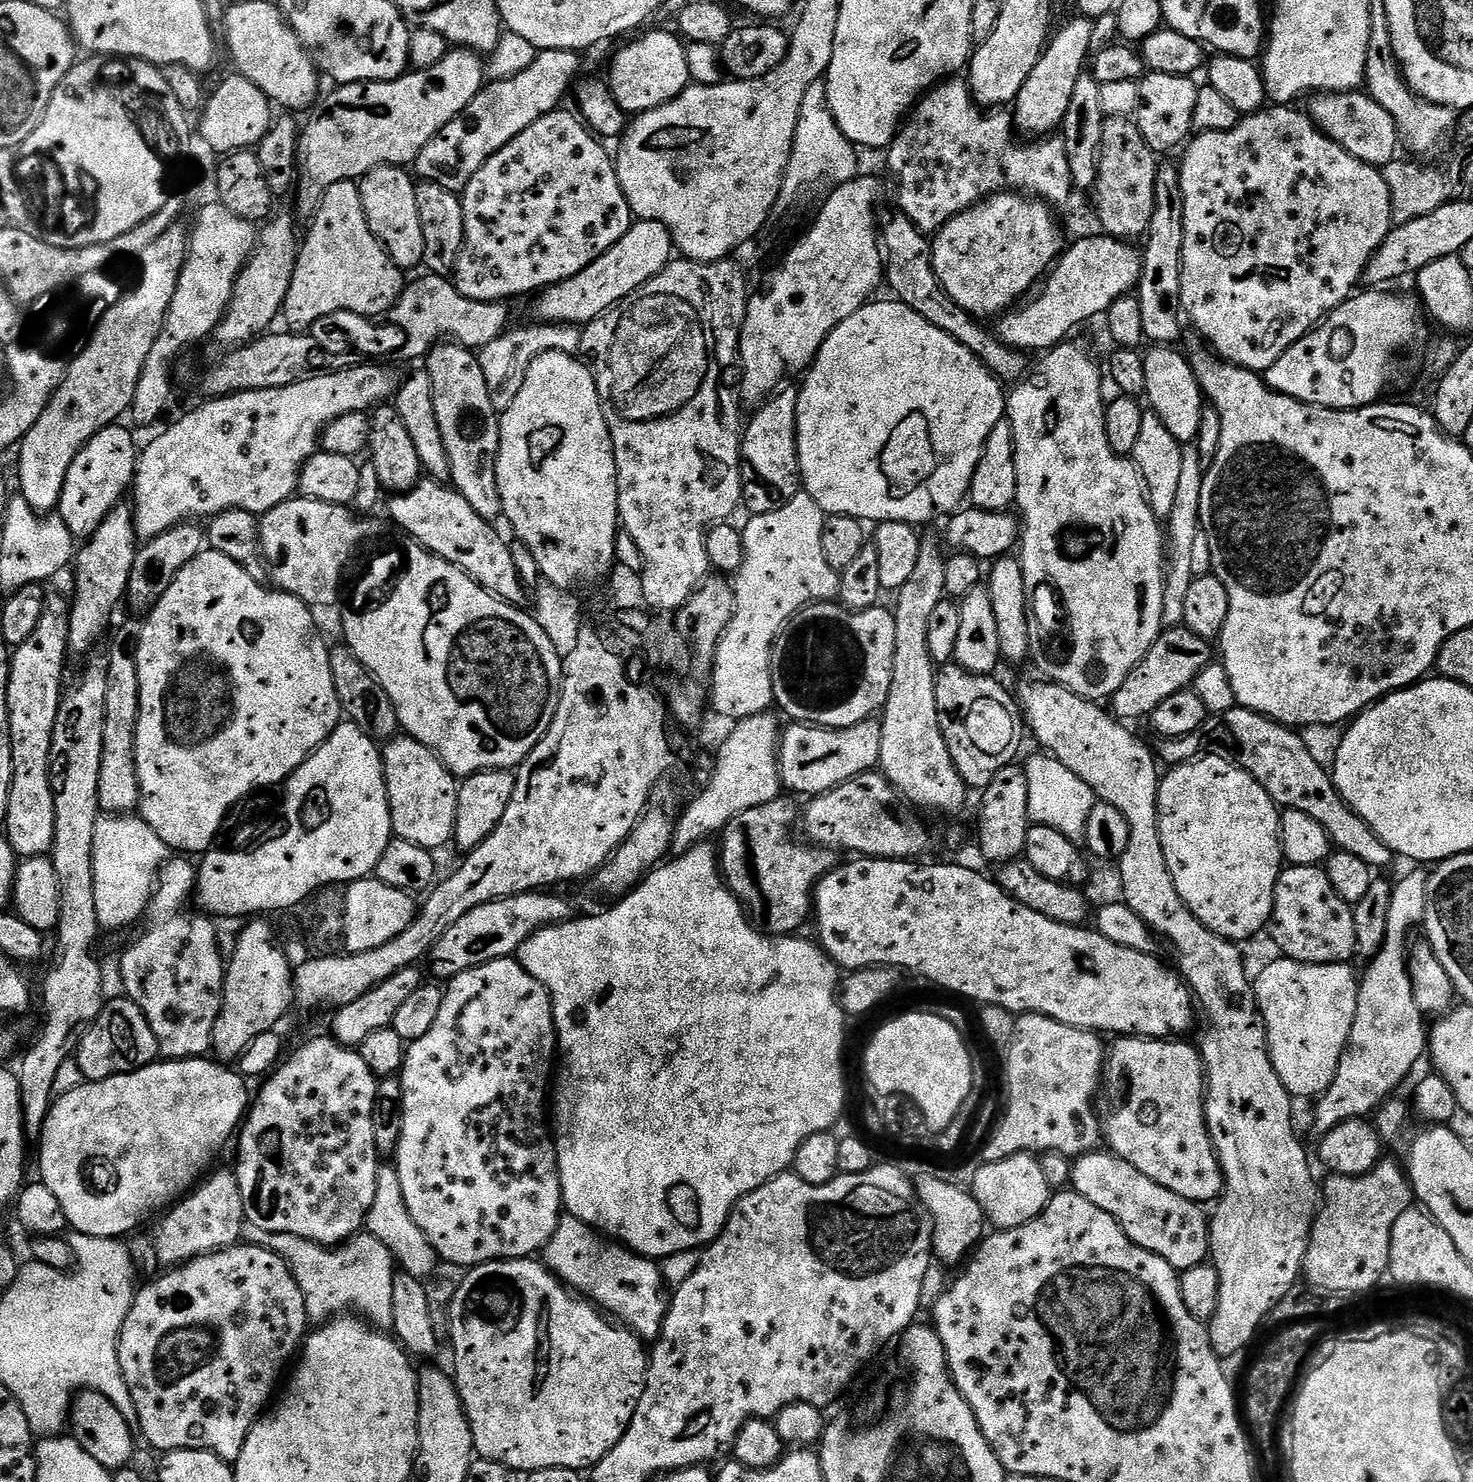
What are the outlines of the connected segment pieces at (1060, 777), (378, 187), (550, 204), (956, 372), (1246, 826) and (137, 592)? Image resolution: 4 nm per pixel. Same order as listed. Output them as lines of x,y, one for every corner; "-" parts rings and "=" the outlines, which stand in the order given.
1051,754
1039,755
1030,757
1022,764
1030,789
1028,819
1033,825
1053,827
1066,838
1079,841
1086,830
1090,810
1098,802
1096,796
1092,793
1092,788
1086,786
1086,782
1078,778
1078,774
1074,774
1074,770
1066,770
1066,766
1062,766
1062,762
1055,760
=
385,166
367,172
359,181
362,210
374,238
378,238
378,242
388,251
388,257
401,270
419,269
424,263
426,238
422,234
422,222
418,218
417,181
404,172
407,171
400,166
=
564,111
551,112
538,118
534,126
526,126
464,187
464,245
454,283
466,298
494,304
511,301
511,296
539,293
590,266
632,228
632,207
622,194
613,157
579,115
=
877,299
859,308
846,322
842,322
828,335
816,359
812,361
803,377
804,385
799,385
796,397
798,398
798,422
796,423
796,441
798,442
798,462
800,463
800,479
803,491
808,493
814,502
828,516
853,516
861,522
906,522
913,526
928,524
939,516
948,518
953,515
969,499
972,490
974,470
978,470
978,462
984,453
986,442
998,426
998,422
1006,416
1006,392
1001,381
997,380
978,356
962,342
958,342
946,330
938,330
922,314
910,310
910,306
897,302
895,299
=
1205,754
1189,763
1178,764
1169,767
1163,773
1158,790
1158,818
1160,819
1160,837
1162,838
1162,850
1166,854
1166,866
1170,870
1170,878
1174,878
1174,886
1186,902
1186,906
1214,934
1233,942
1248,940
1251,936
1256,936
1260,931
1267,929
1272,922
1272,911
1274,910
1274,894
1276,893
1276,883
1280,877
1282,869
1285,867
1284,851
1280,845
1280,817
1281,809
1272,801
1270,794
1258,786
1258,782
1241,768
1239,763
1231,759
1223,760
1220,754
=
196,522
179,524
154,537
153,540
147,541
137,551
134,558
134,566
130,570
126,604
141,614
151,612
155,604
162,598
162,594
166,594
166,590
170,590
170,586
176,575
182,570
182,566
190,563
199,552
205,551
205,548
205,529

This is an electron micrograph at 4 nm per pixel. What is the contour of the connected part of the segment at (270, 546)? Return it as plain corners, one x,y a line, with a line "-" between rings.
307,498
287,500
263,513
259,517
260,551
271,583
316,610
337,603
356,547
372,532
364,520
351,507

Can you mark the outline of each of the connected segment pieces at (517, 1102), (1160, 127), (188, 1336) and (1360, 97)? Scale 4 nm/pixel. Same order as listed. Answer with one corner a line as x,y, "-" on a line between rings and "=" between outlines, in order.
509,958
506,960
495,960
494,962
486,962
482,966
478,966
474,970
466,970
462,974
458,974
453,980
447,981
444,988
444,997
442,998
442,1010
438,1014
438,1018
434,1021
430,1034
426,1034
426,1038
418,1038
411,1041
407,1045
404,1054
404,1066
402,1075
399,1077
401,1086
404,1087
404,1113
402,1114
402,1138
398,1138
398,1146
394,1153
394,1167
398,1174
398,1182
402,1186
402,1198
406,1202
406,1210
410,1210
410,1218
414,1218
414,1222
422,1230
424,1240
432,1243
432,1248
445,1260
448,1264
457,1264
460,1270
467,1270
476,1267
477,1264
488,1264
491,1260
523,1260
532,1258
537,1255
546,1246
546,1242
550,1242
550,1238
554,1234
554,1230
558,1226
562,1215
562,1197
560,1195
560,1167
558,1166
558,1158
556,1157
556,1141
553,1133
550,1131
550,1116
544,1113
544,1103
550,1100
550,1081
554,1076
554,1061
558,1056
558,1041
556,1038
556,1023
552,1017
552,1000
548,997
548,992
542,986
542,982
538,982
530,973
521,966
519,959
=
1148,72
1139,81
1140,105
1134,119
1142,138
1146,138
1146,146
1150,146
1152,152
1172,152
1176,147
1179,149
1193,135
1194,102
1198,102
1200,93
1196,82
1191,76
1161,72
=
247,1242
200,1256
159,1275
137,1291
118,1342
122,1374
136,1407
135,1423
161,1453
206,1450
234,1462
246,1446
246,1434
269,1407
276,1379
293,1363
309,1335
306,1298
302,1298
294,1274
278,1254
=
1360,90
1325,92
1313,95
1308,102
1306,112
1312,117
1313,124
1354,158
1379,169
1397,159
1400,135
1396,133
1394,118
1390,118
1390,114
1386,114
1386,110
1382,110
1382,106
1378,106
1371,96

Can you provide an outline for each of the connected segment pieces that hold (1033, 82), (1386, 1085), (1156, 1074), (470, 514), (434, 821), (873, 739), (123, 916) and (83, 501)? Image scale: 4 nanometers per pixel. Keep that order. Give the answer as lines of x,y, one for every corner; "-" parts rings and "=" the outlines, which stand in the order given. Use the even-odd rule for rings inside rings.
1087,18
1075,19
1049,39
1047,48
1038,58
1038,66
1030,70
1030,78
1026,78
1022,90
1018,90
1018,98
1014,101
1014,124
1021,133
1024,131
1028,135
1025,137
1044,138
1063,125
1070,97
1074,94
1074,85
1086,71
1086,65
1093,55
1094,49
1090,42
1092,21
=
1427,871
1408,872
1400,881
1392,884
1390,918
1386,920
1384,945
1382,950
1378,950
1378,954
1373,960
1367,961
1368,973
1359,977
1357,1009
1350,1028
1349,1040
1345,1044
1345,1049
1342,1050
1333,1082
1314,1104
1316,1113
1312,1116
1312,1124
1317,1128
1317,1133
1323,1134
1334,1130
1334,1126
1347,1120
1371,1117
1377,1109
1388,1103
1390,1097
1395,1093
1392,1091
1415,1070
1416,1063
1422,1058
1425,1059
1429,1029
1426,1024
1424,1028
1426,1017
1418,1010
1418,1002
1414,1002
1414,986
1410,982
1408,973
1408,953
1410,941
1413,939
1413,937
1411,938
1412,931
1415,928
1419,929
1424,923
1428,878
=
1126,1036
1107,1049
1103,1083
1108,1088
1108,1108
1112,1113
1102,1124
1102,1140
1112,1155
1130,1162
1134,1170
1146,1174
1158,1186
1174,1190
1181,1198
1201,1206
1219,1201
1224,1190
1224,1171
1212,1145
1206,1126
1204,1098
1206,1077
1204,1059
1195,1043
1183,1044
1180,1038
1148,1040
1144,1036
=
431,478
421,479
410,491
403,494
396,494
391,497
388,504
388,516
401,528
405,537
411,538
416,543
423,546
427,552
433,552
438,558
450,562
456,568
463,570
474,582
482,585
492,596
497,596
499,600
504,600
507,604
523,605
526,599
524,583
520,580
520,575
516,572
516,563
512,557
512,550
509,541
504,541
495,532
493,521
484,520
472,509
470,502
462,498
455,488
447,483
=
397,734
383,745
384,777
392,819
392,835
397,840
414,842
429,850
451,845
458,818
457,777
429,748
407,734
=
873,718
849,728
817,728
811,724
792,722
783,729
779,753
781,785
803,798
821,796
879,765
882,723
=
101,815
94,826
94,902
98,906
98,922
101,929
124,928
136,919
143,917
152,901
152,893
156,891
156,881
160,878
160,869
170,859
170,849
150,830
145,820
133,815
109,816
=
119,423
103,428
74,458
74,466
70,466
70,474
66,474
66,486
62,486
62,498
58,514
62,522
66,522
66,530
76,537
77,541
87,541
98,526
114,510
116,504
125,499
136,478
136,461
138,459
138,444
132,441
132,436

